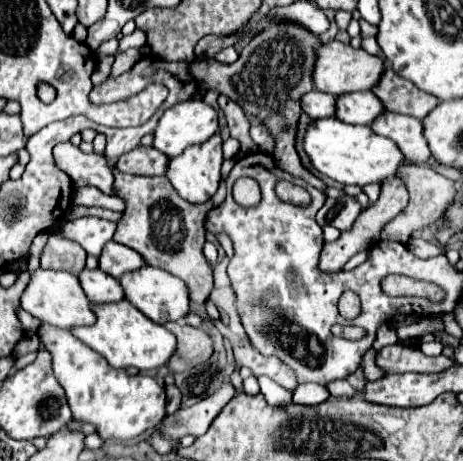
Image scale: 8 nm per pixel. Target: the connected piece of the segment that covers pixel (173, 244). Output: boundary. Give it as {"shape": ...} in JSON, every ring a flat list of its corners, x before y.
{"shape":[[114,167,114,177,118,181,118,195,126,201,126,211,122,213,122,219,116,223,118,229,116,229,116,235,114,235,114,241,118,241,120,245,126,245,130,249,134,249,136,253,142,255,142,259,146,261,146,265,152,265,152,267,160,267,164,271,168,271,170,275,182,279,190,291,190,301,194,301,196,305,204,307,210,293,212,293,212,265,206,261,204,253,202,253,202,247,204,247,204,241,206,241,206,231,204,231,204,217,206,217,206,211,218,207,224,197,226,197,226,187,224,183,220,185,220,189,214,193,214,197,210,197,208,201,204,203,198,203,198,205,192,205,188,203,186,199,182,199,176,189,170,185,170,181,166,177,140,177,140,175,122,175,118,173]]}

